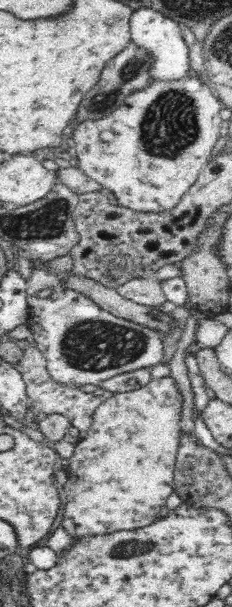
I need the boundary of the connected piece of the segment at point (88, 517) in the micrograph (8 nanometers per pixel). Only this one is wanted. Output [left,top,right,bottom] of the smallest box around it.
[61,376,181,542]

